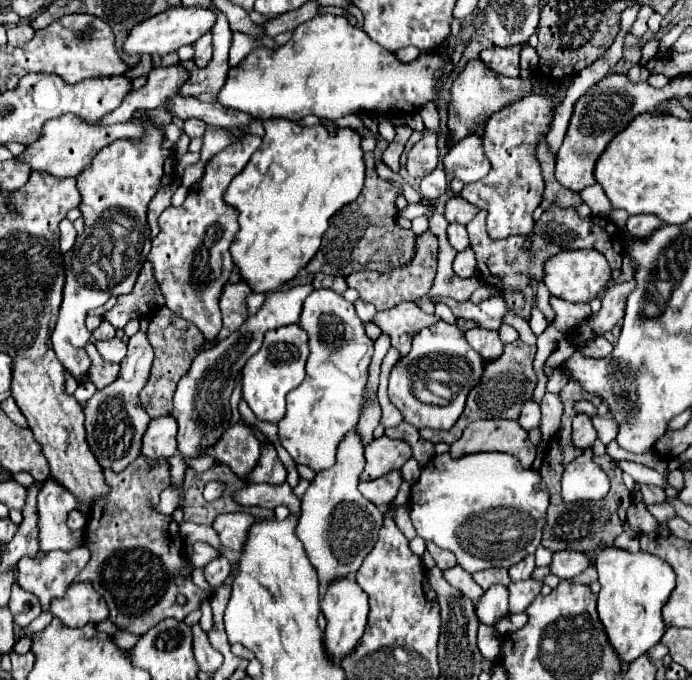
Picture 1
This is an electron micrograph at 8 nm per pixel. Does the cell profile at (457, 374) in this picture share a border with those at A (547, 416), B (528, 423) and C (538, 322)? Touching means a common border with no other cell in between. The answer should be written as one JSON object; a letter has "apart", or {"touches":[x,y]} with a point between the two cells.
{"A":"apart","B":"apart","C":"apart"}

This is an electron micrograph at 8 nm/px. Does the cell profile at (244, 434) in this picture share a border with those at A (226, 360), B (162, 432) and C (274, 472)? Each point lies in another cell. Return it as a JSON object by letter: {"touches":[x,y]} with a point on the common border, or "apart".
{"A":{"touches":[215,442]},"B":"apart","C":{"touches":[256,463]}}

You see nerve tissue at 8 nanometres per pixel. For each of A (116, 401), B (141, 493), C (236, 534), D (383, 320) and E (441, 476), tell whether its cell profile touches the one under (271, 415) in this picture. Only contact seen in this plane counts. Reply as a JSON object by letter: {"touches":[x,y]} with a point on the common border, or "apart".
{"A":"apart","B":"apart","C":"apart","D":"apart","E":"apart"}

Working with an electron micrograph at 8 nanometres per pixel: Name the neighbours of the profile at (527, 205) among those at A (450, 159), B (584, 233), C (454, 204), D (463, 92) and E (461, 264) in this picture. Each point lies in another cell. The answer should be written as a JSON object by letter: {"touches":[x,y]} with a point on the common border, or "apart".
{"A":{"touches":[486,158]},"B":{"touches":[507,236]},"C":{"touches":[469,202]},"D":{"touches":[502,108]},"E":"apart"}

